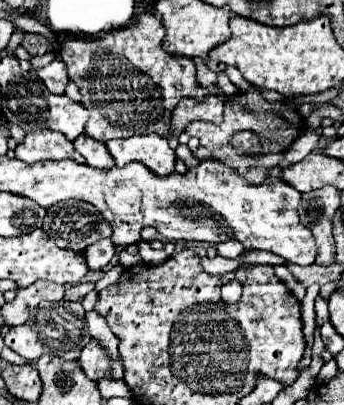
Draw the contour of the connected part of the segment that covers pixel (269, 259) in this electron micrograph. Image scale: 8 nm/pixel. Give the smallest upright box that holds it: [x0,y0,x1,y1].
[240,251,284,265]

